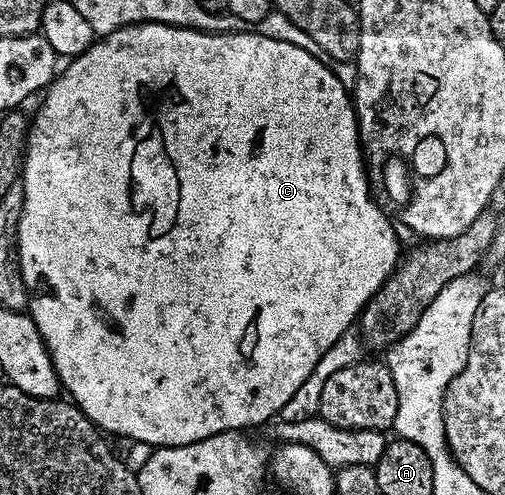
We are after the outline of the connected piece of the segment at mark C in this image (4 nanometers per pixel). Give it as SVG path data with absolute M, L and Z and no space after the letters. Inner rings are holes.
M144 23L144 24L143 24L143 25L125 25L125 26L124 26L124 27L120 27L120 28L119 28L119 29L117 29L117 30L116 30L116 31L112 31L112 32L111 32L111 33L108 33L108 34L105 34L105 35L102 35L102 36L99 36L99 37L98 37L98 38L97 38L97 40L95 40L95 42L94 42L94 44L92 44L92 45L89 45L89 47L88 47L88 48L87 48L87 49L86 49L86 50L84 50L84 51L83 51L83 52L82 52L82 53L81 53L81 55L80 55L80 56L78 56L78 57L76 57L76 58L73 58L73 60L71 60L71 61L70 61L70 62L69 62L69 64L67 64L67 65L70 65L70 66L68 66L68 67L67 67L67 69L66 69L66 70L64 70L64 69L65 69L65 68L63 68L63 69L62 69L62 70L61 70L61 72L59 72L59 73L58 73L58 74L57 74L57 76L55 76L55 78L54 78L54 80L53 80L53 81L51 81L51 82L50 82L50 84L49 84L49 86L48 86L48 88L47 88L47 89L46 89L46 90L45 90L45 93L44 93L44 96L43 96L43 97L42 97L42 98L41 98L41 100L42 100L42 99L43 99L43 101L42 101L42 106L40 106L40 107L39 107L39 109L38 109L38 114L36 114L36 115L35 115L35 117L32 117L32 120L31 120L31 121L30 121L30 122L29 122L29 125L28 125L28 132L27 132L27 134L26 134L26 151L25 151L25 154L24 154L24 156L23 156L23 159L22 159L22 174L21 174L21 176L20 176L20 184L21 184L21 186L22 186L22 194L23 194L23 195L24 195L24 207L23 207L23 208L22 208L22 210L21 210L21 211L20 211L20 223L19 223L19 224L18 224L18 235L17 235L17 238L16 238L16 244L17 244L17 246L18 246L18 266L19 266L19 267L20 267L20 271L21 271L21 272L22 272L22 278L23 278L23 279L24 279L24 283L25 283L25 284L26 284L26 292L27 292L27 294L28 294L28 314L29 314L29 317L30 317L30 318L31 318L31 320L33 320L33 321L34 321L34 323L35 323L35 325L36 325L36 327L37 327L37 328L38 328L38 329L39 329L39 333L40 333L40 335L41 335L41 336L42 336L42 337L43 337L43 343L44 343L44 344L45 344L45 345L46 345L46 347L47 347L47 350L48 350L48 351L49 351L49 353L50 353L50 357L51 357L51 362L52 362L52 363L53 363L53 365L54 365L54 370L55 370L55 372L57 372L57 373L58 373L58 378L59 378L59 380L60 380L60 381L61 381L61 388L62 388L62 389L63 389L63 390L65 390L65 392L66 392L66 393L67 393L67 391L68 391L68 392L70 392L70 394L68 394L68 397L69 397L69 400L70 400L70 401L71 401L71 402L73 402L73 404L75 404L75 405L77 405L77 406L78 406L78 408L79 408L79 409L81 409L81 410L82 410L82 413L83 413L83 414L84 414L84 415L85 415L85 416L86 416L86 417L87 417L87 418L88 418L88 420L90 420L90 422L91 422L91 423L92 423L92 424L94 424L94 425L96 425L96 426L98 426L98 428L99 428L99 430L101 430L101 432L102 432L102 433L103 433L103 434L106 434L106 435L111 435L111 434L110 434L110 433L115 433L115 435L116 435L116 436L118 436L118 437L127 437L127 439L128 439L128 440L130 440L130 441L143 441L143 443L144 443L144 444L146 444L146 445L150 445L150 446L149 446L149 447L169 447L169 446L171 446L171 445L187 445L187 444L188 444L188 443L196 443L196 442L197 442L197 441L203 441L203 440L204 440L204 439L208 439L208 438L209 438L209 437L211 437L211 436L212 436L212 435L216 435L216 434L217 434L217 433L233 433L233 432L235 432L235 431L250 431L250 428L252 428L252 427L253 427L253 425L262 425L262 424L264 424L264 423L265 423L265 421L270 421L270 420L272 420L272 419L273 419L273 417L275 417L275 418L277 418L277 417L278 417L278 416L279 416L279 414L281 414L281 411L282 411L282 408L283 408L283 407L284 407L284 403L288 403L288 399L292 399L292 395L296 395L296 391L297 391L297 389L299 389L299 388L300 388L300 383L304 383L304 379L308 379L308 375L312 375L312 371L313 371L313 370L314 370L314 368L315 368L315 367L316 367L316 363L318 363L318 362L319 362L319 361L320 361L320 359L321 359L321 357L322 357L322 356L324 356L324 355L325 355L325 352L326 352L326 351L328 351L328 349L329 349L329 348L330 348L330 347L332 347L332 345L333 345L333 344L334 344L334 343L336 343L336 341L337 341L337 340L338 340L338 339L340 339L340 338L341 338L341 336L342 336L342 335L344 335L344 334L345 334L345 333L349 333L349 332L351 332L351 329L352 329L352 326L353 326L353 325L350 325L350 324L352 324L352 323L353 323L353 321L354 321L354 324L355 324L355 322L357 322L357 321L358 321L358 320L359 320L359 317L360 317L360 314L361 314L361 311L362 311L362 309L363 309L363 308L364 308L364 306L366 306L366 304L368 304L368 302L369 302L369 301L370 301L370 299L371 299L371 298L372 298L372 297L374 297L374 296L375 296L375 295L376 295L376 291L377 291L377 290L378 290L378 288L379 288L379 287L380 287L380 286L381 286L381 285L382 285L382 284L384 284L384 282L385 282L385 281L386 281L386 280L387 280L387 279L388 279L388 275L389 275L389 274L390 274L390 272L392 272L392 270L394 270L394 268L395 268L395 267L397 267L397 266L398 266L398 262L399 262L399 260L400 260L400 248L399 248L399 249L398 249L398 237L397 237L397 235L396 235L396 234L394 234L394 225L393 225L393 223L392 223L392 222L390 222L390 221L389 221L389 219L388 219L388 218L386 218L386 213L385 213L385 211L384 211L384 210L382 210L382 209L381 209L381 207L380 207L380 206L378 206L378 205L377 205L377 203L376 203L376 202L374 202L374 197L373 197L373 195L372 195L372 194L370 194L370 189L369 189L369 187L368 187L368 186L366 186L366 169L365 169L365 167L364 167L364 166L362 166L362 157L363 157L363 158L364 158L364 149L363 149L363 146L362 146L362 145L361 145L361 144L360 144L360 130L359 130L359 128L358 128L358 119L357 119L357 116L356 116L356 114L355 114L355 112L354 112L354 102L353 102L353 100L352 100L352 97L351 97L351 94L350 94L350 93L349 93L349 92L348 92L348 91L347 91L347 89L346 89L346 88L344 88L344 87L343 87L343 85L342 85L342 84L341 84L341 83L340 83L340 79L336 79L336 75L332 75L332 71L328 71L328 67L327 67L327 66L326 66L326 65L325 65L325 64L324 64L324 63L320 63L320 59L316 59L316 55L308 55L308 51L304 51L304 47L296 47L296 43L284 43L284 42L283 42L283 41L281 41L281 40L280 40L280 39L268 39L268 38L267 38L267 37L265 37L265 36L264 36L264 35L260 35L260 34L259 34L259 33L258 33L258 32L256 32L256 31L242 31L242 32L246 32L246 33L238 33L238 32L239 32L239 31L223 31L223 32L221 32L221 33L207 33L207 32L205 32L205 31L203 31L203 30L201 30L201 29L181 29L181 28L180 28L180 27L176 27L176 26L175 26L175 25L161 25L161 24L160 24L160 23Z

